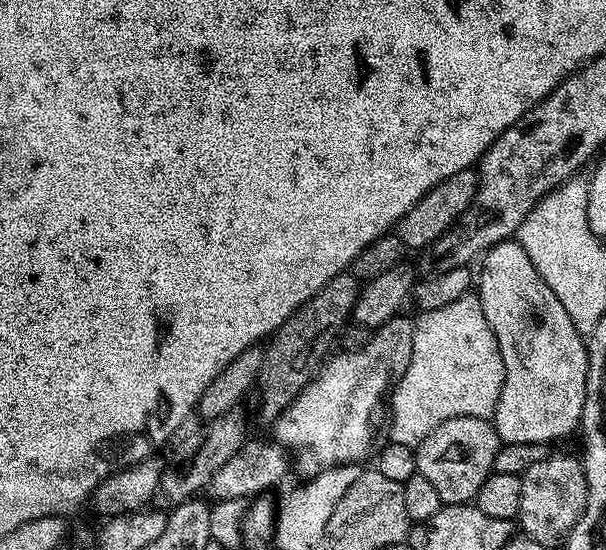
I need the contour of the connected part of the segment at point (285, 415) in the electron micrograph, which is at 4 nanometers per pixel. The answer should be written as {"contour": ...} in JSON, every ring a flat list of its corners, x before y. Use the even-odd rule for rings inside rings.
{"contour":[[407,314,394,316,370,333,371,341,364,348,359,348,356,352,343,352,340,356,332,355,326,364,320,367,317,375,295,395,295,401,275,421,274,439,288,449,300,448,301,451,308,452,323,468,334,468,336,464,363,462,371,443,375,440,379,419,382,416,384,419,385,401,397,381,405,374,409,358,413,358,415,323,416,321,407,317]]}

